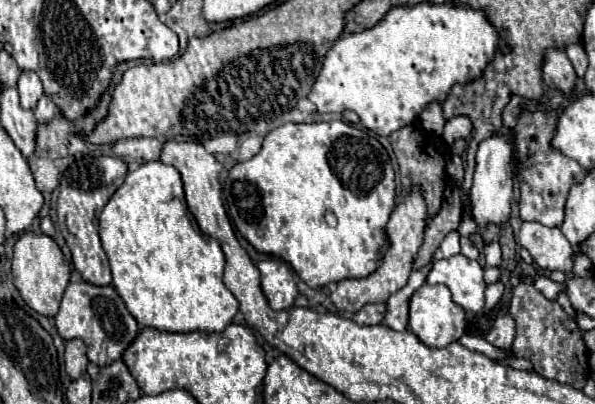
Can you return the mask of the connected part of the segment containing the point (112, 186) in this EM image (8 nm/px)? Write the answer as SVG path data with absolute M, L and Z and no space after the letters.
M93 157L89 161L71 163L59 183L59 201L57 201L57 225L61 235L71 249L73 265L87 283L93 285L111 285L111 271L107 255L99 241L99 215L109 201L109 197L121 187L127 175L127 163L119 157Z

